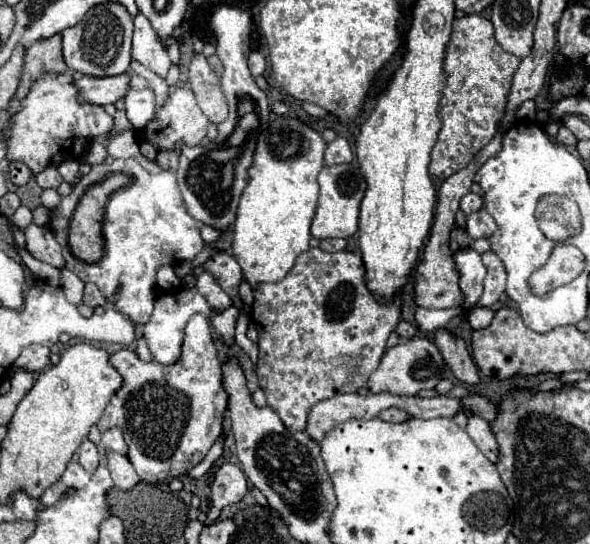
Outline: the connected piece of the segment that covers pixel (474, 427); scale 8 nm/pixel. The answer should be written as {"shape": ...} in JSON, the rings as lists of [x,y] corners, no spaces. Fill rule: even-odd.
{"shape":[[[471,415],[469,421],[467,421],[467,433],[489,461],[497,461],[499,447],[497,447],[497,441],[495,441],[493,433],[491,433],[491,427],[485,419],[481,419],[477,415]]]}

